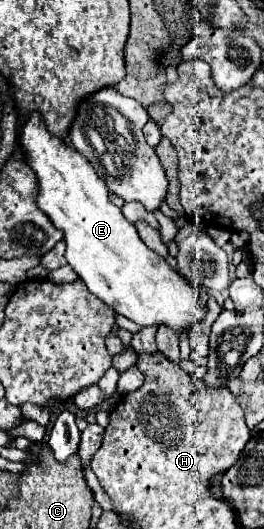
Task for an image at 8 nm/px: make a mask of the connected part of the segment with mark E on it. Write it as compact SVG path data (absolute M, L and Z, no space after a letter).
M29 113L27 119L17 129L17 147L37 177L37 205L63 231L67 243L65 259L87 289L141 327L167 325L183 333L201 323L205 313L199 307L197 289L177 271L171 271L167 261L141 241L135 225L111 203L109 187L101 181L91 161L49 133L41 113Z

